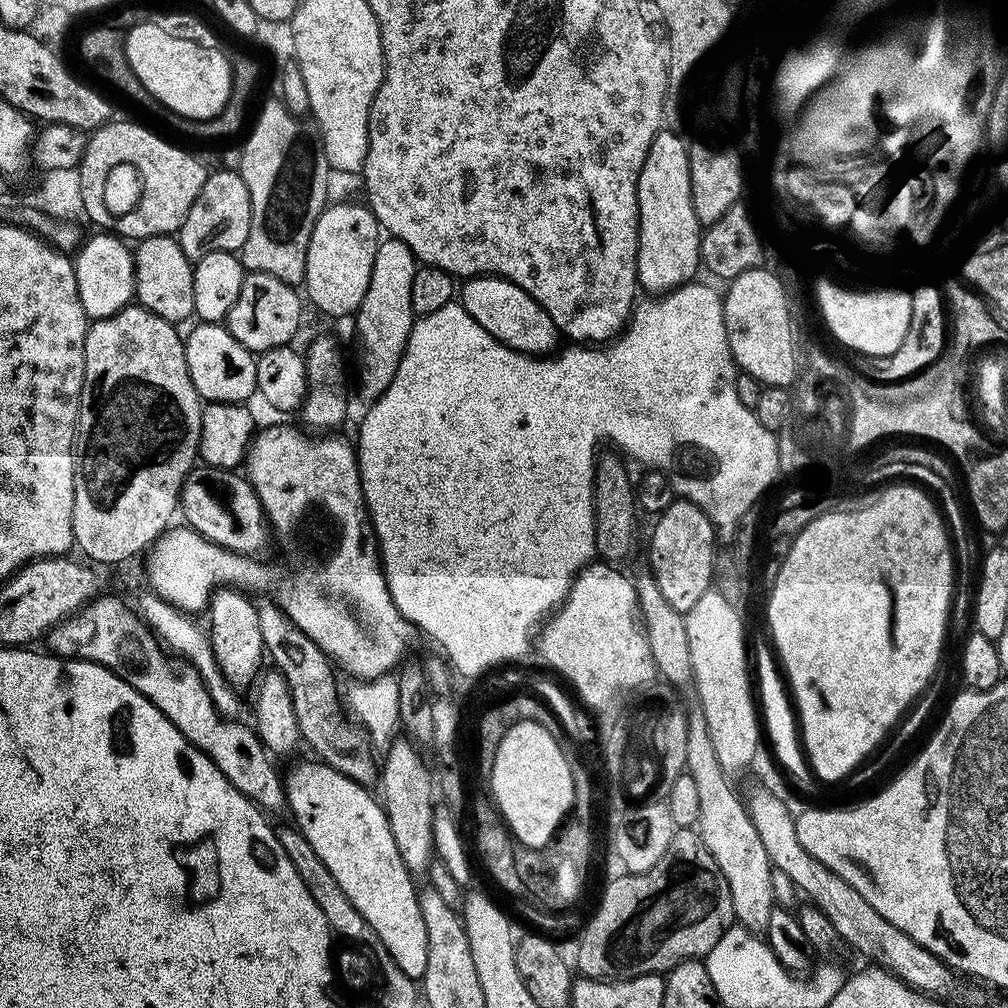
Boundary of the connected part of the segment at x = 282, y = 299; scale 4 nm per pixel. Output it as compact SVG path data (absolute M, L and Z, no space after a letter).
M248 272L238 294L238 302L230 306L226 327L230 335L246 350L259 354L293 343L300 328L300 296L293 285L274 278L274 274Z

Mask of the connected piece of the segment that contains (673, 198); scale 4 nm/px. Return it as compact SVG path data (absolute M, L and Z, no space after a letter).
M662 130L656 136L656 140L650 146L650 150L646 154L646 162L642 166L642 170L638 174L638 182L636 183L636 210L638 213L638 243L636 245L636 279L639 287L644 288L648 294L663 294L673 292L682 284L689 283L693 279L692 276L696 272L696 267L701 267L700 258L700 238L702 235L702 226L698 222L698 218L694 214L694 206L692 205L692 195L690 194L690 166L688 165L688 150L685 141L680 141L674 133L668 130Z

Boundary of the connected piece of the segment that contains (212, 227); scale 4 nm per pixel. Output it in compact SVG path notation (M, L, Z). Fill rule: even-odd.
M209 171L205 175L202 190L198 190L198 198L194 198L194 206L190 206L178 233L182 254L186 254L188 260L195 262L206 258L206 254L215 252L239 253L248 235L250 190L246 190L246 182L239 171Z

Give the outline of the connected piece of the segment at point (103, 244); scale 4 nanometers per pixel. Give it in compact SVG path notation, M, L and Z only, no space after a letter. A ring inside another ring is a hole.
M115 234L96 235L100 236L92 236L89 240L87 237L74 256L78 298L82 298L82 310L86 310L89 321L105 320L108 316L118 314L133 303L136 295L133 249Z

